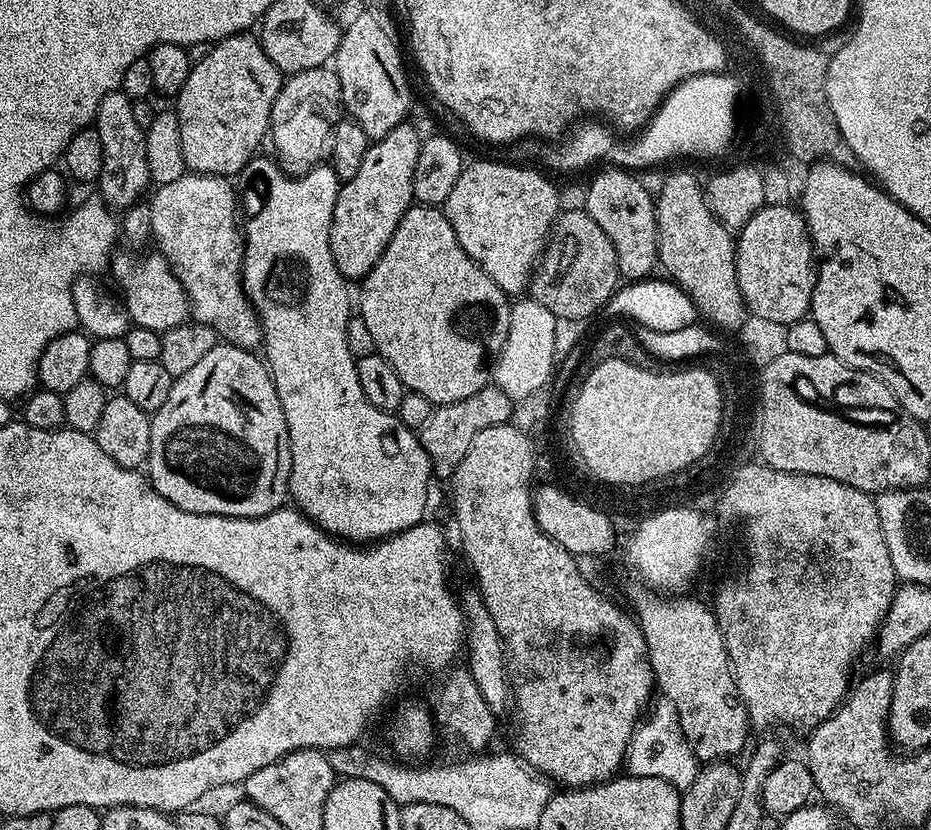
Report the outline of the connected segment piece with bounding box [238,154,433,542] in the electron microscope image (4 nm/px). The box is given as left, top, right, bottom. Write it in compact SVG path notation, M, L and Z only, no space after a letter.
M260 154L248 161L248 165L238 173L238 200L242 205L242 235L244 238L244 295L252 305L259 321L262 333L262 356L272 375L274 386L278 390L278 398L282 402L282 414L286 414L286 426L290 434L290 482L288 494L291 503L303 516L308 517L323 532L330 533L345 542L375 542L387 540L398 532L405 532L425 519L424 507L428 504L428 480L433 479L432 463L426 450L420 444L419 435L405 426L399 415L378 410L378 406L370 406L366 394L362 394L362 386L358 383L357 357L353 356L350 346L346 346L346 326L354 315L354 296L348 293L349 281L338 270L334 262L334 254L330 250L330 222L334 218L334 202L340 193L341 180L327 163L318 165L304 176L287 176L276 165L276 161L267 155Z

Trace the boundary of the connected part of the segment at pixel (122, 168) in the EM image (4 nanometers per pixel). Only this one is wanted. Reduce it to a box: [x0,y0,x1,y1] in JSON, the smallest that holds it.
[94,90,151,210]

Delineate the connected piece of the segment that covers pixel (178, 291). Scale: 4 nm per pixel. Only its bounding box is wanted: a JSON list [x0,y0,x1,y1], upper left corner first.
[110,250,189,333]

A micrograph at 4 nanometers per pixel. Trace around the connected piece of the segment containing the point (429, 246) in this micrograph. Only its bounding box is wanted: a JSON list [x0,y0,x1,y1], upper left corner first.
[358,207,512,406]

